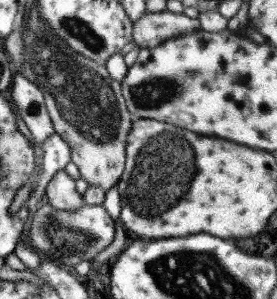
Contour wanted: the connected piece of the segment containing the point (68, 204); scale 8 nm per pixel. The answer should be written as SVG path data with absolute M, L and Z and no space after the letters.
M57 170L49 178L44 197L47 197L47 203L59 210L75 210L83 203L82 196L75 190L74 179L63 170Z

